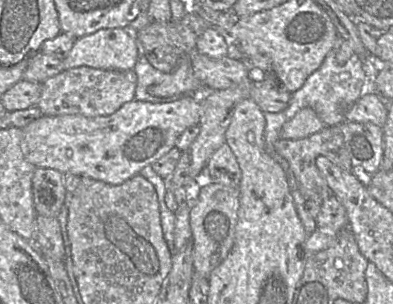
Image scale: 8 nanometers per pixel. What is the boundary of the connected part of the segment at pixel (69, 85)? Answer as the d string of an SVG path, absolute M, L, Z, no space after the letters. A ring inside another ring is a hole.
M87 66L64 69L41 83L37 103L43 115L107 116L135 99L137 75L133 70L101 70Z

